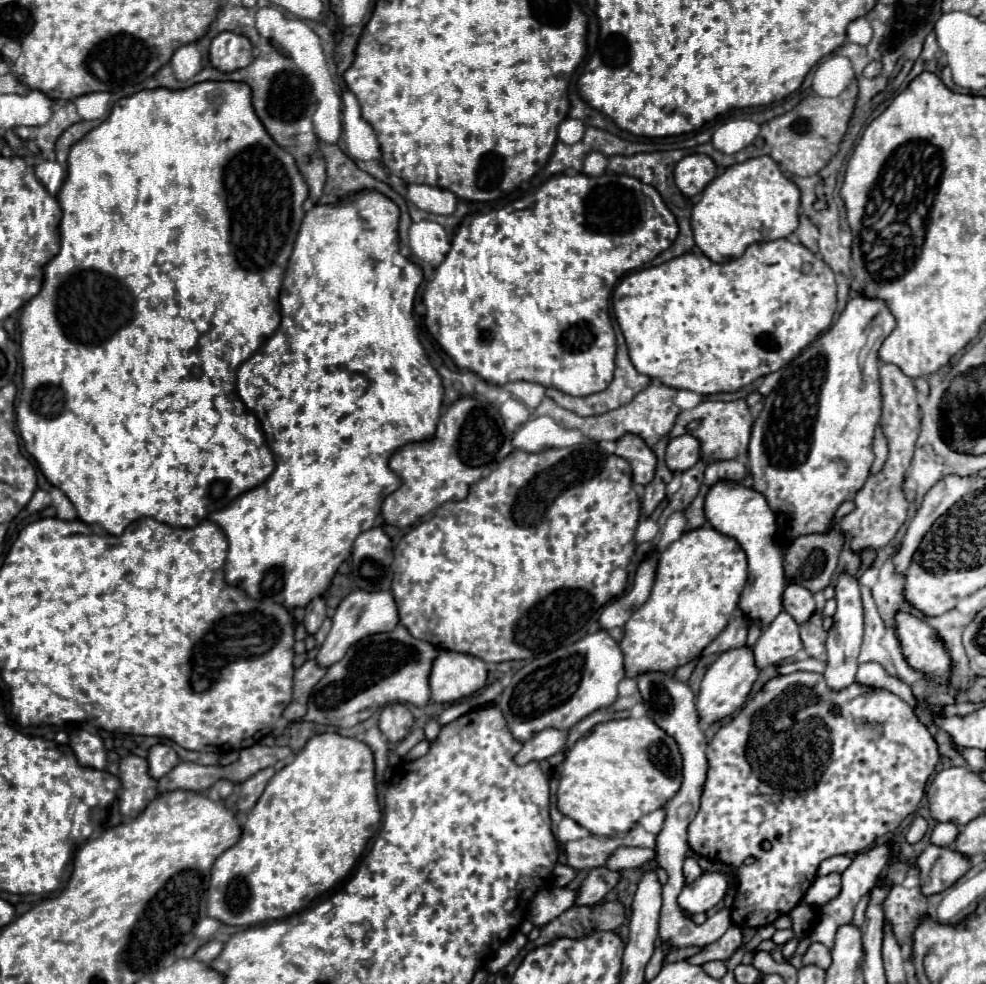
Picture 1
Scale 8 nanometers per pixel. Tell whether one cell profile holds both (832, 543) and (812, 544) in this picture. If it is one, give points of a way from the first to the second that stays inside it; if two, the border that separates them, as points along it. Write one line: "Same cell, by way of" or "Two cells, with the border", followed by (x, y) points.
Same cell, by way of (822, 541)

